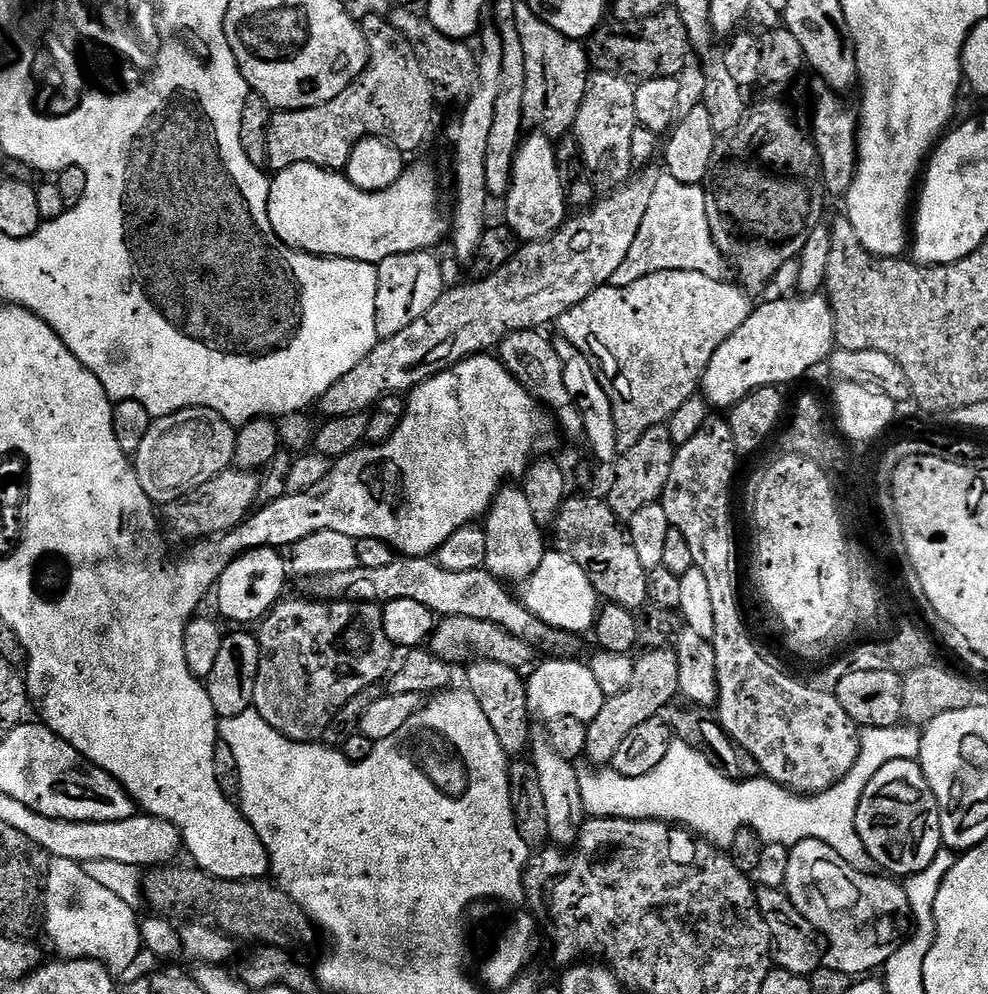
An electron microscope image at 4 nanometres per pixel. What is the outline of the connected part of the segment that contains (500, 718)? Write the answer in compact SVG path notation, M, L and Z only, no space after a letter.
M489 660L471 661L467 668L467 691L472 692L474 698L478 698L482 714L486 714L498 742L502 742L502 750L507 752L509 757L519 757L523 753L520 751L523 748L525 751L530 744L530 723L528 724L530 716L525 711L528 707L528 685L525 677L515 668Z

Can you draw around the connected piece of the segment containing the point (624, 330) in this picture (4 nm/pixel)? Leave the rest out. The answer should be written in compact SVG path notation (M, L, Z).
M662 270L650 274L646 278L638 278L638 282L630 282L630 286L621 288L605 286L594 290L594 294L590 294L590 298L578 302L578 306L574 306L566 314L562 314L556 321L555 331L560 331L559 335L566 342L570 342L570 346L574 346L574 350L582 350L582 354L586 354L590 366L594 366L594 370L602 382L602 390L606 390L612 403L614 430L621 450L634 446L634 442L638 442L638 438L642 438L642 434L646 434L646 430L661 427L674 414L674 410L678 410L678 406L682 406L682 402L697 395L706 374L706 366L710 366L710 358L714 358L714 350L718 350L718 346L722 346L722 342L726 342L726 338L730 338L730 334L734 334L734 330L738 330L738 326L742 326L742 322L746 322L746 318L752 313L753 297L739 283L728 283L727 279L715 280L706 274L698 274L690 270Z

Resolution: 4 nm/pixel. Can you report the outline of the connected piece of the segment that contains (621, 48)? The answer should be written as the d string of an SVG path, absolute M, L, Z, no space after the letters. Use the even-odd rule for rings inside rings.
M669 6L659 16L651 16L645 20L635 20L627 25L619 22L613 23L613 25L613 28L608 28L609 26L601 27L600 31L595 32L587 41L588 62L595 71L609 72L615 76L623 76L641 82L650 79L676 78L683 73L685 68L689 67L690 47L686 25L682 23L682 18L678 18L675 8Z

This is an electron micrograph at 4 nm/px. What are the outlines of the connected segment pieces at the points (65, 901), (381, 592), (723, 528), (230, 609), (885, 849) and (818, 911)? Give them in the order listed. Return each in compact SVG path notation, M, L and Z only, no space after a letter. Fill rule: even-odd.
M53 857L45 876L44 919L48 936L65 960L95 960L109 970L129 966L142 949L137 909L91 879L72 859Z
M406 556L393 558L390 566L379 570L355 568L346 574L326 574L311 577L311 595L317 600L354 600L365 604L381 606L394 602L398 598L410 598L426 606L426 610L436 613L437 617L457 616L458 618L478 618L478 622L492 622L500 626L514 638L520 638L530 647L552 658L576 658L581 654L579 635L563 632L561 628L552 628L542 622L519 599L512 600L503 581L492 575L487 568L475 568L462 572L442 570L435 559L427 556Z
M709 418L706 426L690 438L690 442L679 445L674 458L674 466L670 466L670 482L666 482L666 491L662 497L662 503L666 510L666 518L672 523L673 528L682 532L686 543L690 546L690 552L693 555L693 562L700 560L698 570L704 568L704 556L712 556L720 544L730 544L737 547L738 536L736 528L732 525L732 479L736 476L736 460L738 453L734 446L734 434L730 434L730 426L727 419Z
M256 548L252 552L244 552L227 570L220 575L220 582L214 589L214 597L216 596L216 604L220 607L220 612L228 620L233 620L233 625L248 626L251 620L255 622L263 621L264 617L280 603L285 595L284 583L290 580L290 573L285 560L275 548Z
M895 760L886 762L874 778L870 778L870 786L862 794L858 802L858 814L856 815L856 829L858 838L862 838L862 846L874 858L877 869L891 874L896 878L907 878L926 870L930 862L942 851L940 838L940 807L926 782L924 771L915 760Z
M815 842L814 847L789 847L788 867L790 874L784 879L783 889L822 937L826 945L822 952L823 967L842 971L851 978L859 977L859 972L883 969L910 928L912 911L903 887L887 875L871 876L854 870L826 842Z

